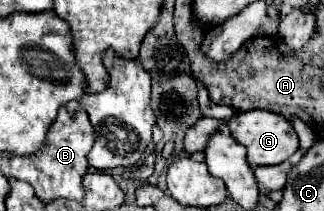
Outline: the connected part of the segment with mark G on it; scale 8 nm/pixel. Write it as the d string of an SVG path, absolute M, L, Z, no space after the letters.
M251 109L251 111L245 111L245 113L237 113L229 121L229 129L231 129L233 139L247 149L247 163L251 167L283 163L299 147L299 139L293 131L293 125L285 117L281 117L279 113L273 113L273 111Z

